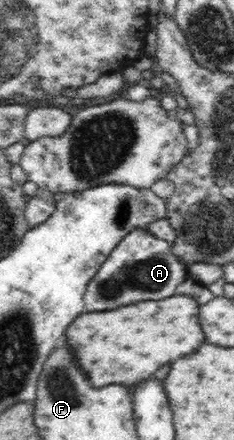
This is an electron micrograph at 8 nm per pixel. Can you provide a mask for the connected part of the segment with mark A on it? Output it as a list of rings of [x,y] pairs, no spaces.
[[[138,229],[132,234],[125,235],[125,238],[121,242],[118,242],[118,245],[110,252],[109,258],[106,258],[106,261],[102,262],[102,265],[97,271],[97,274],[93,277],[93,280],[91,280],[87,286],[84,297],[84,310],[85,312],[101,312],[101,310],[113,310],[113,308],[119,308],[119,306],[127,306],[127,304],[139,302],[141,298],[143,298],[143,301],[159,301],[165,298],[170,298],[176,294],[178,286],[181,286],[182,282],[184,282],[186,279],[189,279],[187,264],[177,258],[176,254],[173,253],[172,243],[165,241],[165,239],[153,237],[153,235],[146,234],[145,231]]]

